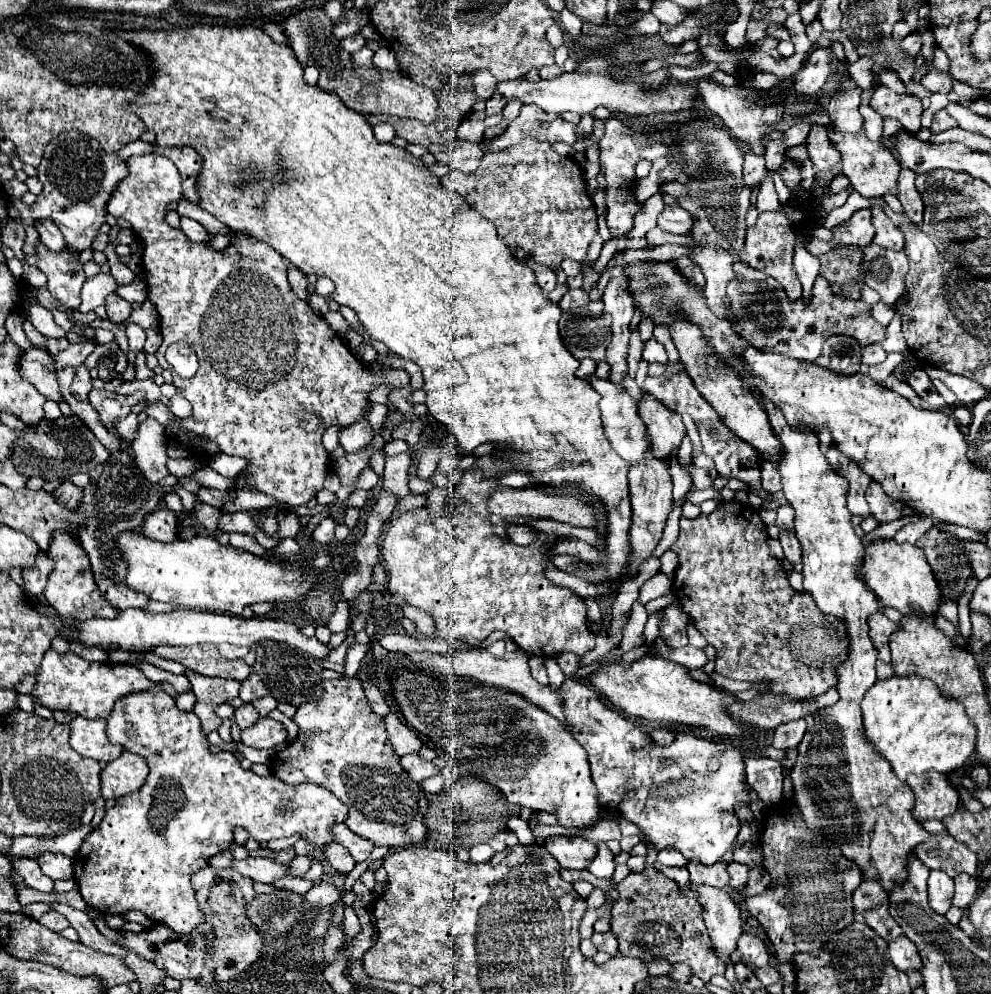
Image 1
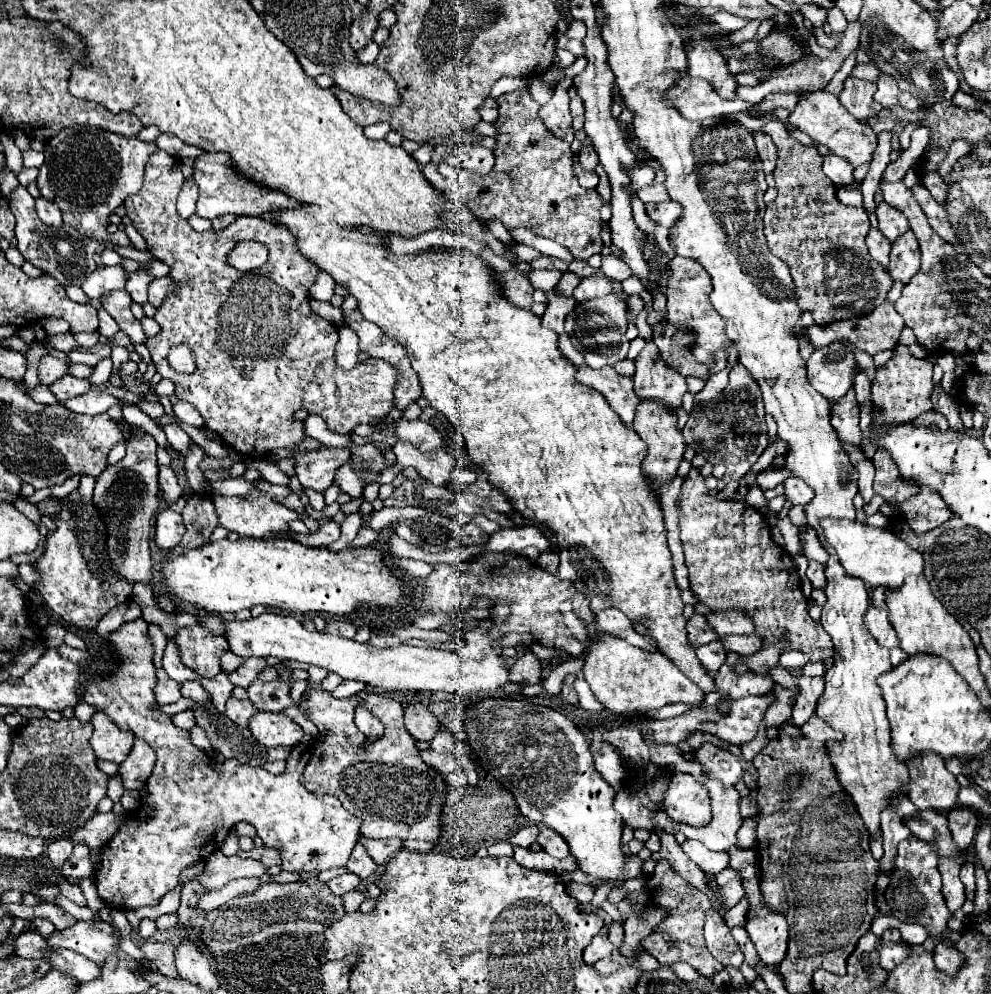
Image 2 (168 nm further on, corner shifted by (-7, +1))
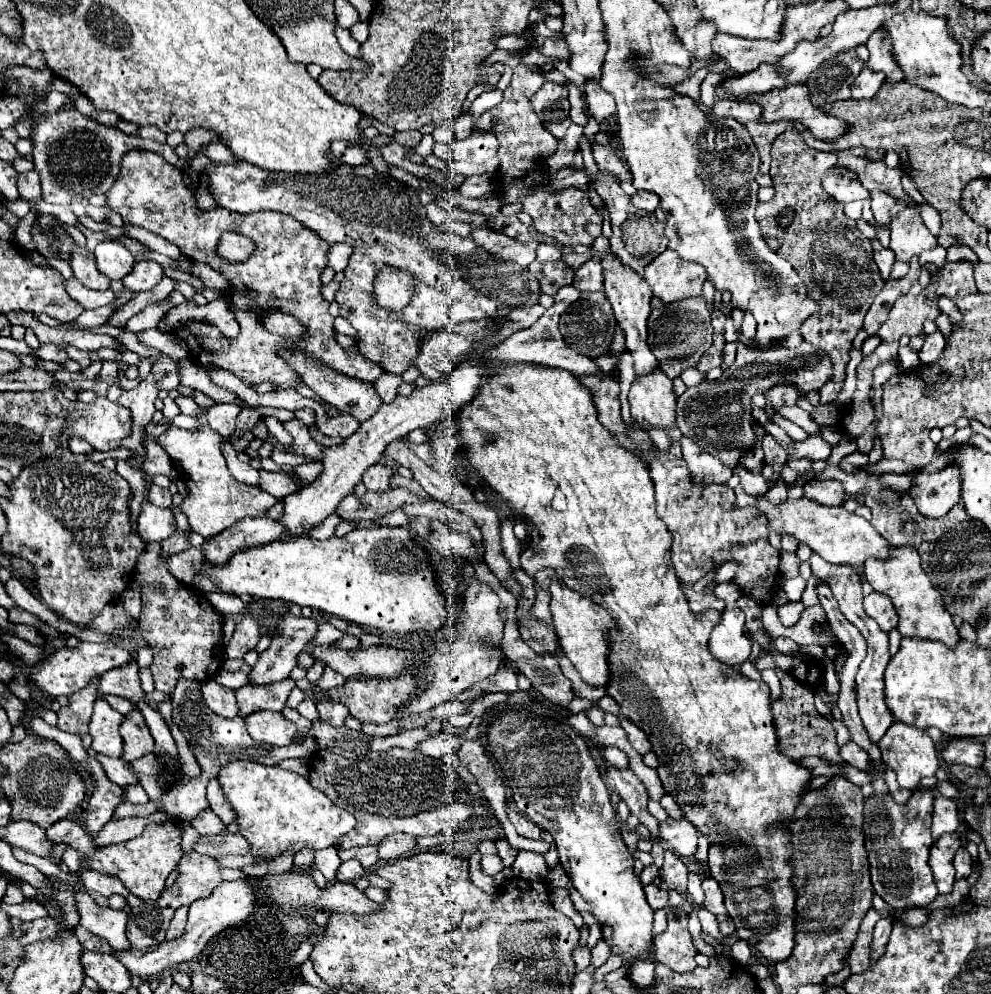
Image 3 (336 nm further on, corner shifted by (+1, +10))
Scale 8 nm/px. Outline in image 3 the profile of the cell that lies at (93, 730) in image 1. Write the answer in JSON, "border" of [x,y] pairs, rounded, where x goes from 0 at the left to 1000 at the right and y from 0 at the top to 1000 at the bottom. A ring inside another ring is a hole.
{"border":[[[99,703],[95,707],[93,723],[91,723],[91,739],[93,739],[93,754],[97,758],[109,760],[109,762],[123,762],[123,741],[119,737],[119,731],[123,727],[123,719],[117,717],[105,703]]]}

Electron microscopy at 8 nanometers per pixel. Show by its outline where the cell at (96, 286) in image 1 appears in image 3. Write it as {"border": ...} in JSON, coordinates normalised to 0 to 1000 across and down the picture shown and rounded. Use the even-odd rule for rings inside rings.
{"border":[[[107,242],[101,244],[97,251],[97,265],[99,265],[99,273],[105,275],[109,281],[123,281],[125,277],[129,277],[135,269],[135,257],[121,246],[119,242]]]}

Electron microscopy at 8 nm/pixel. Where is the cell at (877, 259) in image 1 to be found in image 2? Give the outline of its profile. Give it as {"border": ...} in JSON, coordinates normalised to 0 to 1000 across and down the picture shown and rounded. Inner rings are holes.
{"border":[[[916,231],[910,239],[906,239],[906,241],[900,245],[898,266],[894,268],[894,274],[898,276],[898,280],[900,280],[902,284],[916,286],[918,280],[924,276],[926,268],[928,268],[926,243],[924,243],[920,231]]]}

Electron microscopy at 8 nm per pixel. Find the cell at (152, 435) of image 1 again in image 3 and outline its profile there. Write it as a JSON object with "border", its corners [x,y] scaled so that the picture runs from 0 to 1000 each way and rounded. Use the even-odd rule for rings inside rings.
{"border":[[[153,488],[151,496],[149,496],[149,504],[159,508],[159,510],[172,510],[174,508],[174,496],[172,496],[172,492],[163,492],[159,488]]]}

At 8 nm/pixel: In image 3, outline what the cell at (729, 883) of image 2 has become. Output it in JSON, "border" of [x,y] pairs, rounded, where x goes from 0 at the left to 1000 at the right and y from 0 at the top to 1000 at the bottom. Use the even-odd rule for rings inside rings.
{"border":[[[714,882],[710,888],[708,888],[708,894],[710,894],[710,914],[714,914],[718,921],[731,921],[733,919],[733,912],[731,912],[731,902],[729,902],[729,896],[725,892],[725,888]]]}

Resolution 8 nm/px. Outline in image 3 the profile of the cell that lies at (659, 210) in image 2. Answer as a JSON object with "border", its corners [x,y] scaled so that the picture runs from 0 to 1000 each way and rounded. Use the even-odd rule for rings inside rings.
{"border":[[[642,192],[638,196],[638,206],[658,214],[662,210],[662,206],[664,206],[664,198],[660,198],[660,194],[654,194],[654,192]]]}

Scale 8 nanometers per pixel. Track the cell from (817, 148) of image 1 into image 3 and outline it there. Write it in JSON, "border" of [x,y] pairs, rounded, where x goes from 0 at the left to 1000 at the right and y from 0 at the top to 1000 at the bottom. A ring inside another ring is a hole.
{"border":[[[836,172],[834,178],[829,180],[831,190],[848,204],[858,204],[864,200],[878,200],[878,194],[874,190],[870,190],[870,186],[866,186],[866,182],[862,182],[862,178],[858,178],[858,174],[852,174],[850,178],[842,178],[844,172]]]}

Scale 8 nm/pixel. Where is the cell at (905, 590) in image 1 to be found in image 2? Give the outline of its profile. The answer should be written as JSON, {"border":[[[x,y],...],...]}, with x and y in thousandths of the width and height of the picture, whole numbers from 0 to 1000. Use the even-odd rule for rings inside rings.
{"border":[[[829,523],[829,531],[834,543],[846,555],[846,561],[854,573],[854,577],[868,581],[876,592],[908,592],[912,588],[912,579],[916,577],[930,577],[932,575],[932,561],[926,553],[918,551],[910,541],[906,541],[900,533],[880,531],[868,525],[854,525],[854,523]]]}

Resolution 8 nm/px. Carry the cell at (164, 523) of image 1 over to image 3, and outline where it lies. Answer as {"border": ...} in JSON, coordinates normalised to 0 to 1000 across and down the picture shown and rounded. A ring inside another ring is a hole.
{"border":[[[149,504],[143,506],[141,518],[139,518],[139,538],[147,544],[165,544],[178,534],[178,524],[172,512],[163,512],[157,508],[151,508]]]}

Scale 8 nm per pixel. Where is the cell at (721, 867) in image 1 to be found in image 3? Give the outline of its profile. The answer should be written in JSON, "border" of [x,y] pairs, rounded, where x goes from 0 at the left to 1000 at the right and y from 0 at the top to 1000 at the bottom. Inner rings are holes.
{"border":[[[672,824],[666,828],[666,844],[686,862],[698,862],[702,858],[704,836],[690,824]]]}

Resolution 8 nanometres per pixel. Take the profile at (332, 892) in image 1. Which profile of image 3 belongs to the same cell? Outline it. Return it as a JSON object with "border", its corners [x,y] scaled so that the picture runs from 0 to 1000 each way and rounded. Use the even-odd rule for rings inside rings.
{"border":[[[353,864],[353,866],[349,866],[349,868],[345,868],[345,870],[341,872],[339,884],[341,884],[341,886],[359,886],[359,884],[363,884],[365,880],[367,880],[367,872],[363,870],[363,866]]]}

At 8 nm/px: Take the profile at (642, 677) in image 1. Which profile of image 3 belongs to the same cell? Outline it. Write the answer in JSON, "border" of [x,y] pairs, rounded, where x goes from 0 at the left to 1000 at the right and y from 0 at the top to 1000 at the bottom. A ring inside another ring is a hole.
{"border":[[[565,585],[555,587],[555,615],[559,625],[559,635],[565,643],[569,659],[577,665],[577,669],[583,673],[587,683],[595,689],[612,689],[614,685],[614,641],[620,637],[620,627],[616,625],[616,617],[595,605],[593,601],[587,601],[585,597],[573,593]]]}

